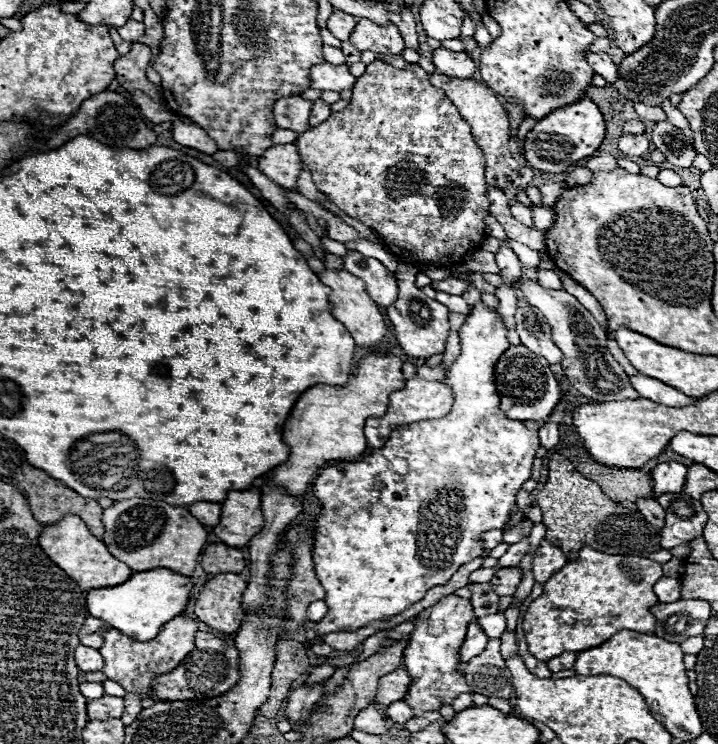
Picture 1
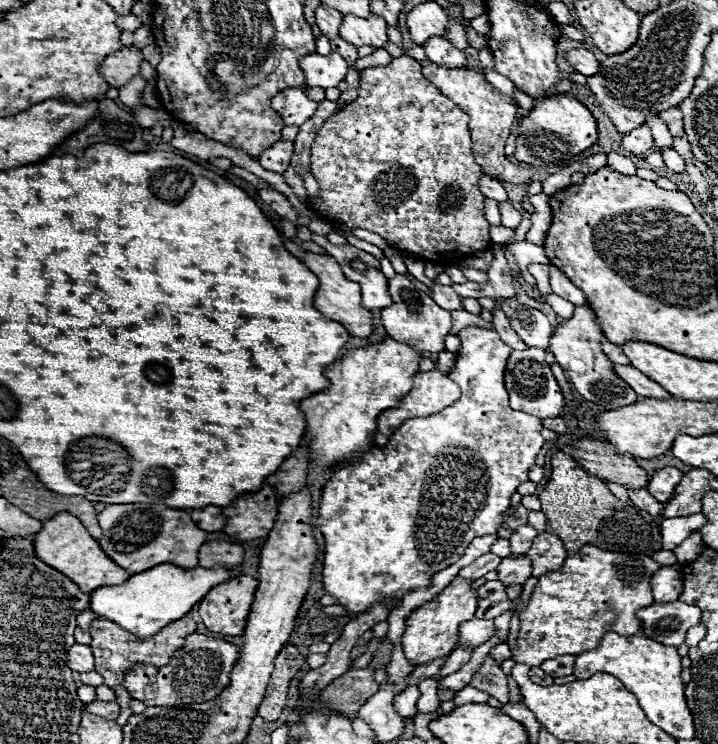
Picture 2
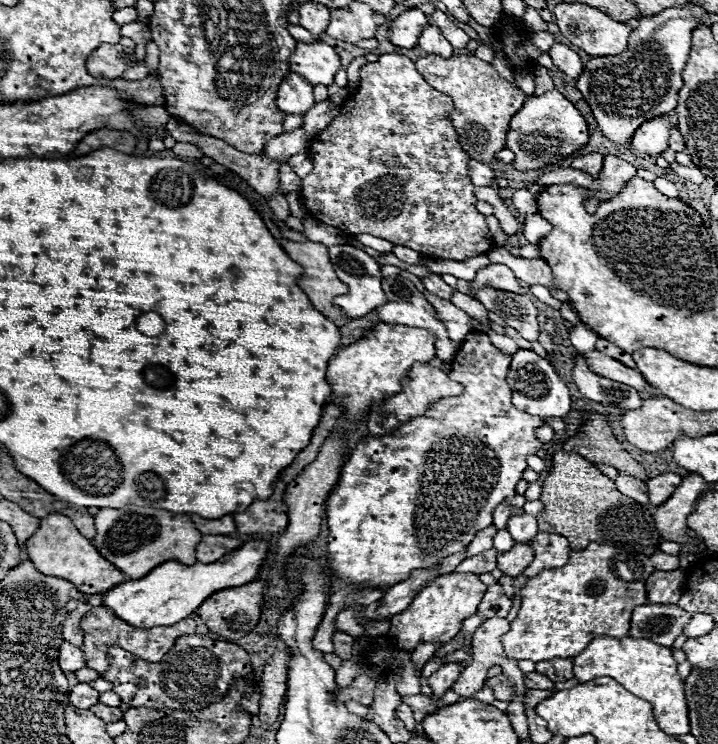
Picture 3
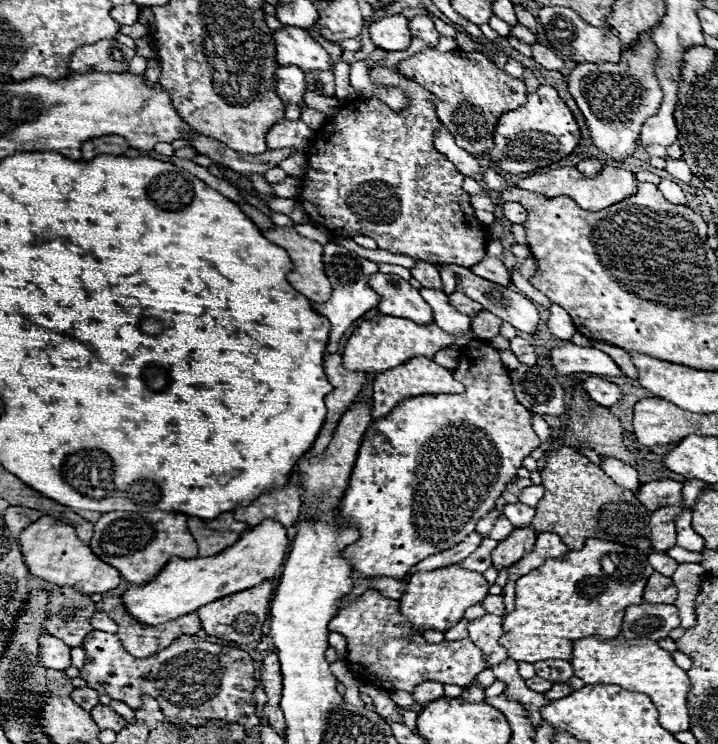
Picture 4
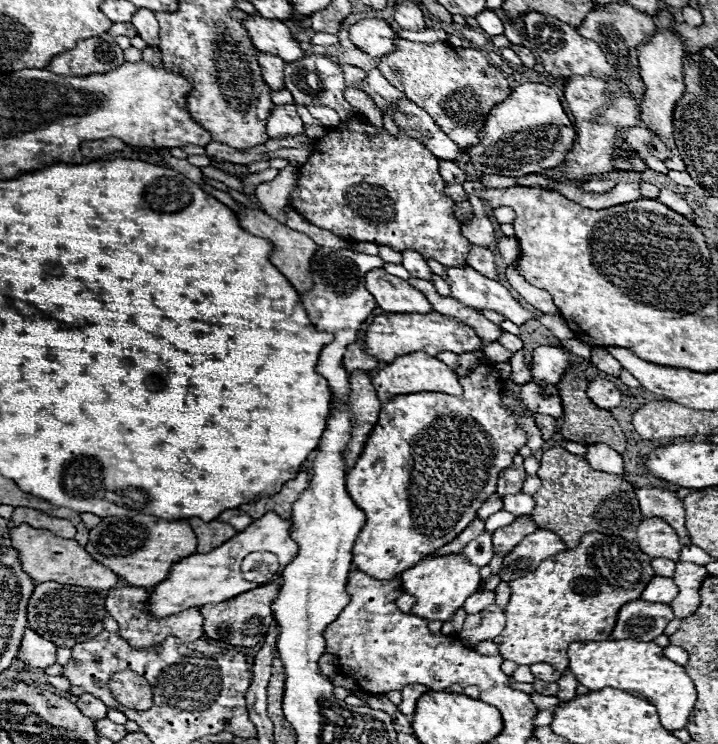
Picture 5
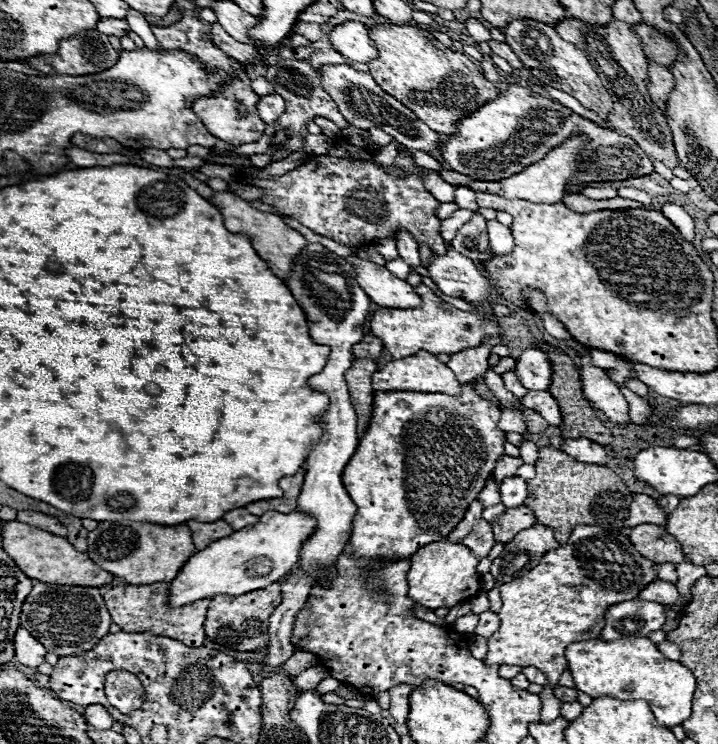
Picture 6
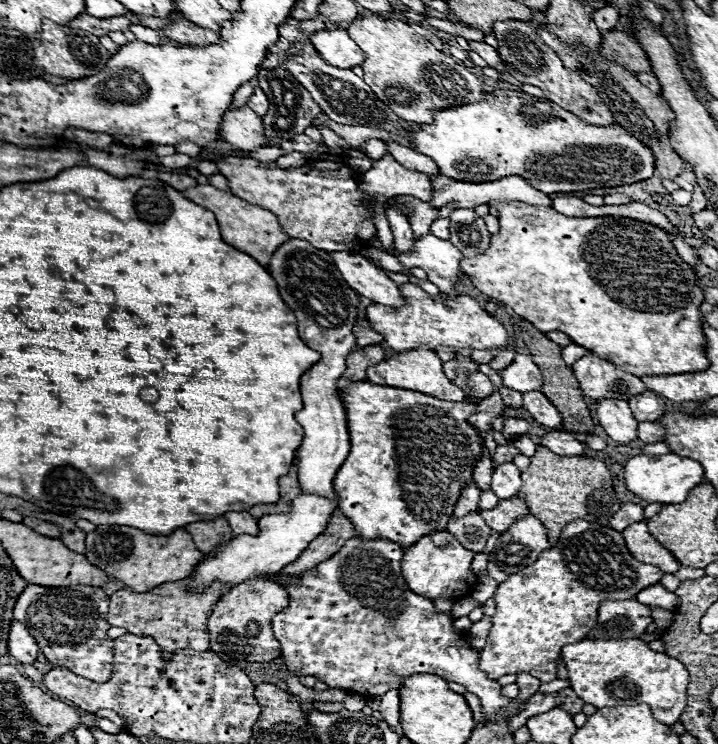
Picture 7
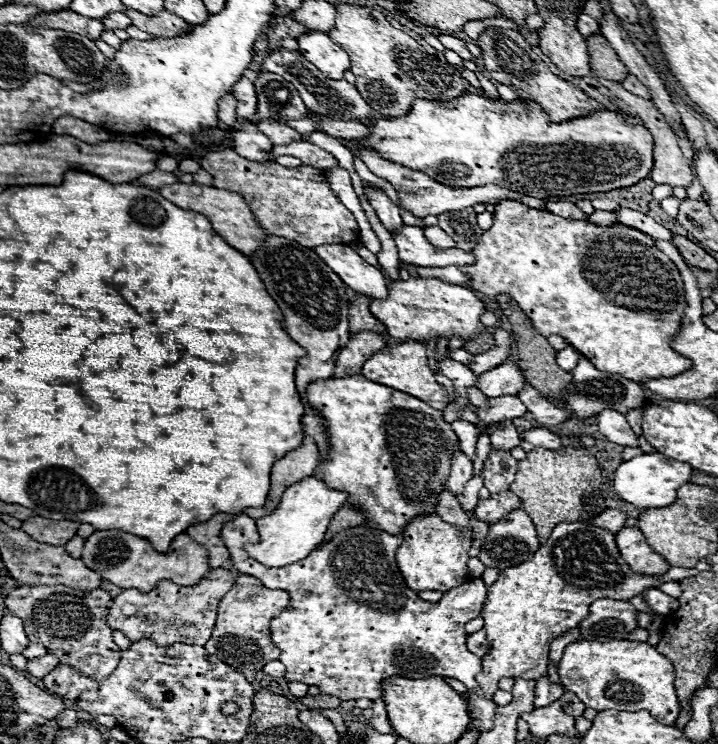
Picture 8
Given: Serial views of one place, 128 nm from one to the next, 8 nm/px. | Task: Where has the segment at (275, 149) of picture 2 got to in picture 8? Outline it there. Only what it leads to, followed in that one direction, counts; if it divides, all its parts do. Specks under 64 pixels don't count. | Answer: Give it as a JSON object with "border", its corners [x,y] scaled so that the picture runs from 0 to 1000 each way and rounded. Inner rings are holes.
{"border":[[[334,105],[331,113],[326,113],[323,126],[331,132],[331,156],[351,161],[359,145],[359,129],[357,129],[354,113],[345,105]]]}

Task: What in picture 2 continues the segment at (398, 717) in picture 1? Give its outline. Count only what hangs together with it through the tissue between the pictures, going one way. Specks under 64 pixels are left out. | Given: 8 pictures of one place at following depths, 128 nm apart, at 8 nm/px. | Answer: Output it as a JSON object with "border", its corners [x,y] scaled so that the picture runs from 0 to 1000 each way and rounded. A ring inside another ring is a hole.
{"border":[[[565,925],[563,930],[557,930],[552,938],[549,938],[549,952],[552,957],[557,957],[560,965],[568,965],[568,962],[577,962],[579,960],[579,944],[585,938],[585,930],[582,925]]]}

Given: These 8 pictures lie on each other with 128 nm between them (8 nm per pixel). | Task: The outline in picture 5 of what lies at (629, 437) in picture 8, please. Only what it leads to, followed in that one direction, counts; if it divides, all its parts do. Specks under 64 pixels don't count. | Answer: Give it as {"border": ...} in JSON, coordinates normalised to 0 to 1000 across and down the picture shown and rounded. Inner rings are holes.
{"border":[[[804,454],[781,457],[781,465],[801,477],[809,478],[815,483],[823,481],[825,466]],[[825,511],[819,516],[819,524],[816,524],[819,535],[833,546],[833,548],[841,548],[841,551],[852,551],[864,543],[864,535],[866,530],[861,527],[861,522],[847,513],[847,511]]]}

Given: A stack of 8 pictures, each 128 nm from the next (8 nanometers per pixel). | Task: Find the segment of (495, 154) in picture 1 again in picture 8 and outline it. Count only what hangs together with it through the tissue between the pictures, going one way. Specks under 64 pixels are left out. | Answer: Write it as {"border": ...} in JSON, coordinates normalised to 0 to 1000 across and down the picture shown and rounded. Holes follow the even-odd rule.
{"border":[[[471,5],[468,38],[462,38],[457,46],[462,46],[468,59],[474,59],[487,73],[487,81],[490,81],[487,94],[499,102],[496,105],[496,116],[499,116],[501,126],[518,140],[518,145],[524,145],[538,159],[565,156],[571,151],[574,137],[579,132],[591,132],[591,134],[632,134],[632,132],[641,132],[646,124],[652,124],[649,105],[635,99],[635,94],[621,83],[618,75],[599,73],[568,43],[552,40],[538,27],[538,22],[529,13],[524,13],[524,11],[507,11],[501,5]]]}

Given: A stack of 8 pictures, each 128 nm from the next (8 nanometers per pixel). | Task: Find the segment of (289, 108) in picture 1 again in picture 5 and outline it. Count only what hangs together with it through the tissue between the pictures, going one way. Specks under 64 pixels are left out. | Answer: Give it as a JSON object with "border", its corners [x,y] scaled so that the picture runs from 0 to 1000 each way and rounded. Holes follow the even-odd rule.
{"border":[[[362,70],[362,89],[365,89],[365,97],[368,97],[368,108],[373,108],[373,116],[379,121],[396,121],[396,91],[398,91],[398,83],[390,81],[387,75],[376,75],[376,73],[368,73]]]}

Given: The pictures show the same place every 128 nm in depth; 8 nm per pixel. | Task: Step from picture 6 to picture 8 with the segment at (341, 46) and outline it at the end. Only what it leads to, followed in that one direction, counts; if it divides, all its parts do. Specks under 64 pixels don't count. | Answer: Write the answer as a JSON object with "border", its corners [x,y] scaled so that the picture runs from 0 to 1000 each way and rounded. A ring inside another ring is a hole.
{"border":[[[457,43],[421,46],[415,48],[415,59],[418,73],[465,108],[479,105],[479,97],[487,91],[487,75],[457,48]]]}

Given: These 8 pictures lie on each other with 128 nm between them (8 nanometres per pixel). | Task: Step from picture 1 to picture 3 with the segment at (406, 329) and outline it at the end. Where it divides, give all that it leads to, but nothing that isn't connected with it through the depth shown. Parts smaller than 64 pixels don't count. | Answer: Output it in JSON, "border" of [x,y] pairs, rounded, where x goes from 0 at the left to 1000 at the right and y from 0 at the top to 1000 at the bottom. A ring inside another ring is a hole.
{"border":[[[543,371],[543,374],[535,374],[535,376],[532,376],[532,387],[535,387],[535,395],[538,395],[538,398],[546,398],[546,401],[554,401],[554,403],[538,406],[535,411],[524,414],[529,430],[538,433],[538,435],[546,435],[546,438],[560,435],[560,438],[591,441],[591,444],[602,446],[602,449],[607,452],[607,462],[604,462],[604,465],[607,465],[607,478],[610,478],[613,484],[618,484],[618,487],[630,487],[630,481],[632,481],[638,465],[630,462],[627,454],[621,452],[621,438],[618,438],[618,433],[610,427],[604,411],[591,401],[591,395],[588,395],[585,390],[579,390],[579,384],[577,384],[571,376],[560,374],[560,371]]]}

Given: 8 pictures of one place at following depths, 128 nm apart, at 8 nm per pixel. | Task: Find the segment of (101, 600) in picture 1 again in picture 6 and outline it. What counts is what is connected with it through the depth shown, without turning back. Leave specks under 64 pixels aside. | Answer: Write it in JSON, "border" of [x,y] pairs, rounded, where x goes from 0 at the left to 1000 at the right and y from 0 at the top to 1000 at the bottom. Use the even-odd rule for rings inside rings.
{"border":[[[373,685],[370,691],[362,694],[362,699],[354,707],[343,707],[318,726],[306,726],[301,731],[292,731],[284,737],[284,742],[273,742],[248,769],[248,774],[237,782],[234,793],[234,815],[237,817],[251,817],[256,812],[267,812],[273,806],[295,804],[301,798],[315,798],[315,801],[337,801],[351,793],[368,790],[387,777],[398,774],[409,758],[418,755],[418,731],[423,723],[437,715],[440,702],[432,694],[423,694],[421,688],[404,688],[404,691],[390,691],[382,685]],[[354,747],[373,747],[379,753],[379,769],[365,777],[345,777],[343,774],[343,755]]]}

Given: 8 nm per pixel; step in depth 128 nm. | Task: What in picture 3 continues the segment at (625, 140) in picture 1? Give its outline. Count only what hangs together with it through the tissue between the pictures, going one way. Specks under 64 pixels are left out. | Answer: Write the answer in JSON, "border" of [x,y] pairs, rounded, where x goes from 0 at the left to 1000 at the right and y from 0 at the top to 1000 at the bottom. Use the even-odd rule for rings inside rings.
{"border":[[[919,156],[897,164],[880,183],[877,199],[897,207],[919,207],[930,196],[933,156]]]}

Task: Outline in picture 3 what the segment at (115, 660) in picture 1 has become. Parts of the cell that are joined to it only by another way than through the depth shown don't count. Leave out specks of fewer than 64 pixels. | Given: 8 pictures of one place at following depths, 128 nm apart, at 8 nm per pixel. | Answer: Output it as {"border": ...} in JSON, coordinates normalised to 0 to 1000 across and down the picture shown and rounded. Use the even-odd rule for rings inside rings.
{"border":[[[134,815],[125,823],[120,823],[120,828],[114,831],[114,847],[117,847],[117,866],[111,871],[117,871],[120,895],[145,906],[153,895],[153,884],[150,884],[150,871],[153,868],[167,868],[167,871],[173,871],[173,874],[184,876],[187,882],[192,882],[198,887],[206,887],[206,890],[223,890],[226,882],[242,868],[245,858],[273,849],[273,836],[267,831],[256,831],[256,833],[240,839],[240,841],[220,841],[220,844],[209,844],[209,847],[192,847],[192,844],[184,844],[184,841],[173,839],[164,828],[150,823],[150,817]]]}

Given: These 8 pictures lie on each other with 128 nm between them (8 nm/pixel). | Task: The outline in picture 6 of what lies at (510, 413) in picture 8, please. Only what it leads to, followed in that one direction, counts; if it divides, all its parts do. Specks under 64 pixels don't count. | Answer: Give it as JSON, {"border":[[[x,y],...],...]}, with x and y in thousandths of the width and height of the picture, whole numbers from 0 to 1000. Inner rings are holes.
{"border":[[[716,497],[702,500],[702,503],[699,503],[699,508],[702,508],[705,522],[708,522],[710,527],[716,527],[721,535],[727,535],[727,532],[730,532],[730,527],[735,527],[735,524],[724,516],[724,511],[721,511],[721,505],[719,505],[719,500],[716,500]]]}

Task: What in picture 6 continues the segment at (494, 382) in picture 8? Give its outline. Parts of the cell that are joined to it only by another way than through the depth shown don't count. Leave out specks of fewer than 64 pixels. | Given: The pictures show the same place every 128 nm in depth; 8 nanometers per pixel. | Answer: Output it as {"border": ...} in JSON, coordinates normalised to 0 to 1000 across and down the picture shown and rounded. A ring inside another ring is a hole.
{"border":[[[735,468],[727,473],[719,489],[719,500],[735,524],[763,524],[769,513],[769,489],[763,476],[749,468]]]}

